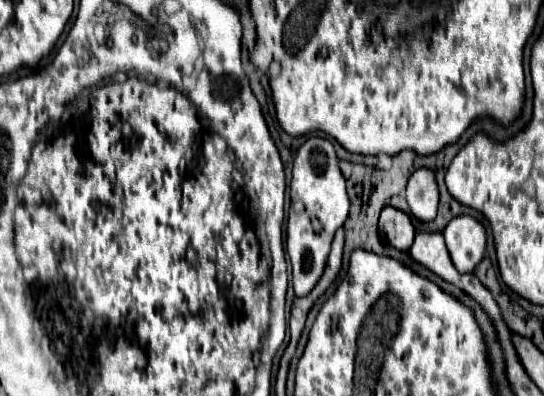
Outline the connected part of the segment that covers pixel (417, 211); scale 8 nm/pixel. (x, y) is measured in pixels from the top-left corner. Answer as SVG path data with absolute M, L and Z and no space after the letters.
M427 167L417 169L407 183L407 203L411 213L421 221L431 221L437 215L439 187L435 173Z

